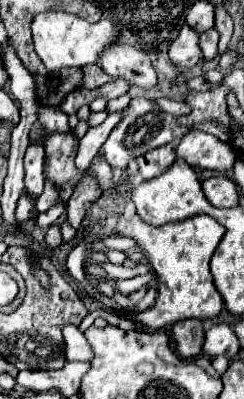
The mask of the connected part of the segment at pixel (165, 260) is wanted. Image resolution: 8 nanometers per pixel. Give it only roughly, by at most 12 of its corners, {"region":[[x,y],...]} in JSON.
{"region":[[207,214],[133,238],[157,276],[155,304],[129,318],[161,330],[215,318],[223,298],[209,260],[223,226]]}

